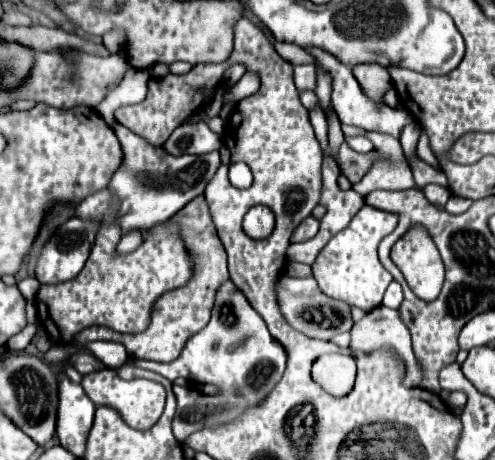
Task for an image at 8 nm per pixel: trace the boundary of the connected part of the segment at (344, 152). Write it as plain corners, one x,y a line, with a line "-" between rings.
342,144
342,146
340,146
338,164
340,164
342,174
344,174
352,184
356,184
358,180
362,180
364,172
368,172
368,168
372,168
372,160
376,160
376,150
366,152
366,154
358,154
358,152
354,152
352,148
348,148
348,144

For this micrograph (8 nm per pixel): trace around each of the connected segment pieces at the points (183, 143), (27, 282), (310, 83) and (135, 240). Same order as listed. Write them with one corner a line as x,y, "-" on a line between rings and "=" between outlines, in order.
204,120
184,122
172,132
172,136
162,144
162,148
172,156
206,154
220,148
220,136
214,134
=
27,277
22,282
17,283
18,290
26,300
34,300
36,298
40,283
35,277
=
296,66
294,68
294,82
298,90
316,90
316,66
=
132,230
132,232
124,234
124,236
122,236
122,240
118,242
118,254
126,254
126,252
136,250
140,242
142,242
142,232

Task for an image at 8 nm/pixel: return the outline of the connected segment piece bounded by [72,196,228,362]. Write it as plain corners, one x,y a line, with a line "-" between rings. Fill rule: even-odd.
196,196
196,200
190,200
174,218
168,220
168,224
178,226
180,238
184,240
188,254
194,258
194,272
192,272
192,278
188,280
188,284
184,284
178,290
166,292
164,296
160,296
160,300
154,302
148,330
136,332
136,334
122,334
122,332
116,332
116,330
110,330
104,326
92,326
92,328
84,328
84,332
76,334
76,340
72,342
76,348
82,348
94,340
110,340
110,342
124,344
130,358
172,362
182,352
186,340
208,324
216,288
228,280
228,268
226,268
226,252
224,252
224,246
220,244
220,238
212,224
212,216
208,212
206,198

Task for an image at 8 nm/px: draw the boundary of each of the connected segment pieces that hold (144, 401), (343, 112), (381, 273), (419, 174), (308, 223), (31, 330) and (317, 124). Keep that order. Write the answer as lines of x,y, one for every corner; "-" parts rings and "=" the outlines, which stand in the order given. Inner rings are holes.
102,368
94,374
84,374
81,385
88,398
94,402
94,406
114,408
116,412
120,412
124,422
136,430
150,429
159,420
165,408
166,394
162,394
162,386
158,382
122,380
112,368
=
306,48
314,60
316,60
316,66
322,68
322,72
330,74
332,76
332,108
336,110
338,118
342,124
352,124
352,126
360,126
364,130
378,130
378,132
384,132
384,134
392,134
392,136
400,136
400,130
412,122
412,116
410,112
406,110
394,110
390,106
382,106
382,104
376,104
372,100
368,100
362,90
360,90
360,84
356,82
352,70
342,64
340,60
336,60
332,54
328,54
326,50
320,50
320,48
=
362,206
362,210
352,218
348,228
336,234
318,254
314,262
314,274
316,274
320,290
330,298
352,302
364,312
370,312
372,308
380,306
382,296
388,284
393,281
393,277
378,260
378,244
394,228
396,228
394,214
372,210
370,206
=
416,160
416,164
412,164
412,172
414,172
416,188
422,188
422,186
426,186
426,184
430,184
430,182
438,182
438,184
442,184
442,186
448,188
446,176
444,176
440,170
432,168
430,164
426,164
426,162
422,162
422,160
420,160
420,162
=
312,216
304,218
302,224
296,226
296,232
292,234
292,242
306,242
306,240
310,240
318,232
318,228
320,228
320,222
314,222
=
28,324
22,332
18,332
16,336
12,336
12,338
8,340
8,348
10,348
10,350
24,350
24,348
32,342
36,330
38,330
38,324
=
320,106
310,112
310,122
312,122
316,138
318,138
320,146
322,146
322,152
326,154
328,152
328,120
326,120
324,112
320,110

